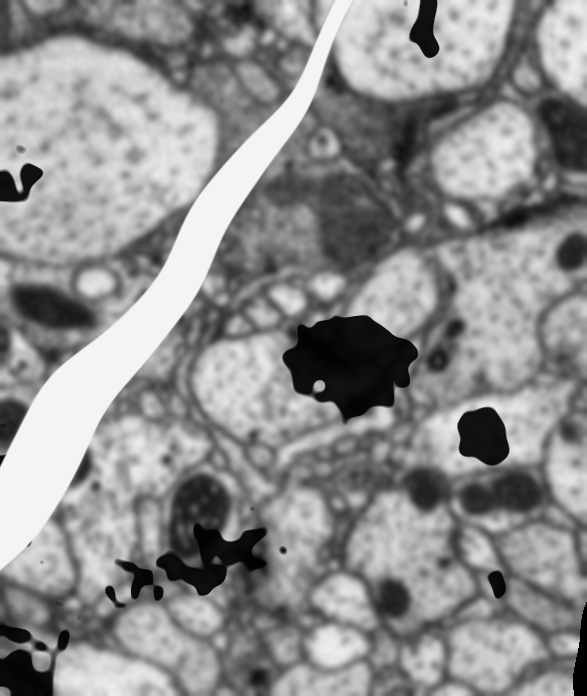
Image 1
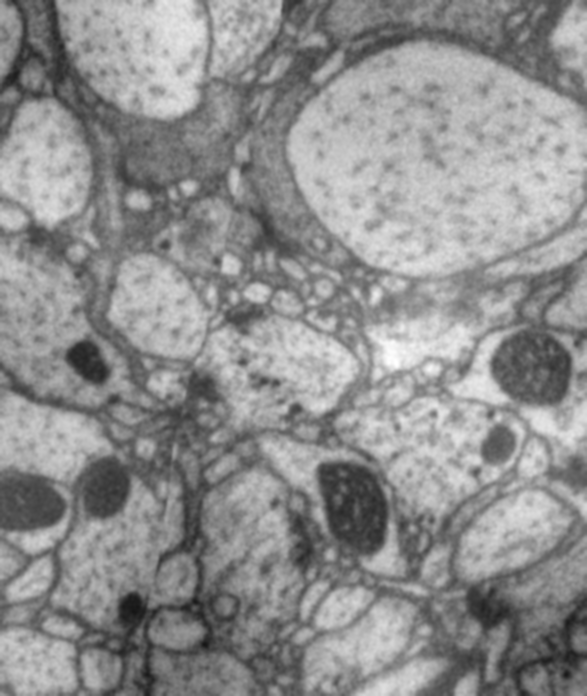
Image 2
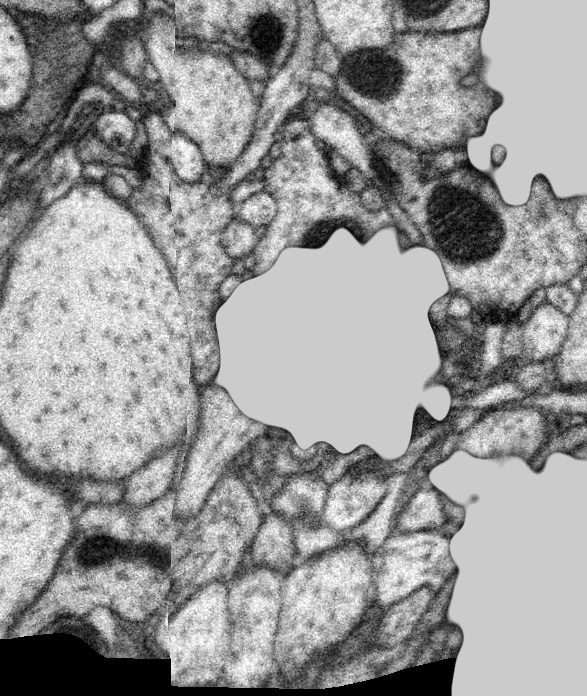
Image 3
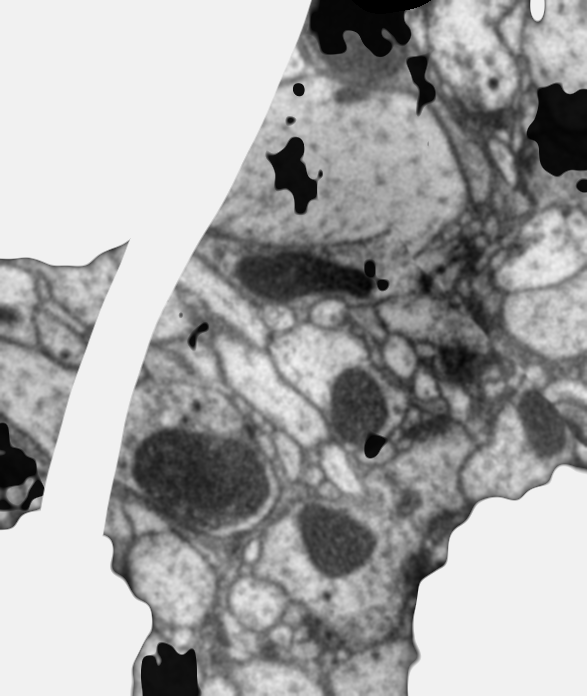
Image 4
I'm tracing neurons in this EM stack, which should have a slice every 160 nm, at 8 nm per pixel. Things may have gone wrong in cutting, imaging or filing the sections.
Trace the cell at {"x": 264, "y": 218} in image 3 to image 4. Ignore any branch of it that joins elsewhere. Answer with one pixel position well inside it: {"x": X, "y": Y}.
{"x": 398, "y": 354}

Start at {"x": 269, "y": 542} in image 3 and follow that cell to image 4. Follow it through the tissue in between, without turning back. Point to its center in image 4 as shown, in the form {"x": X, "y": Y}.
{"x": 59, "y": 341}

